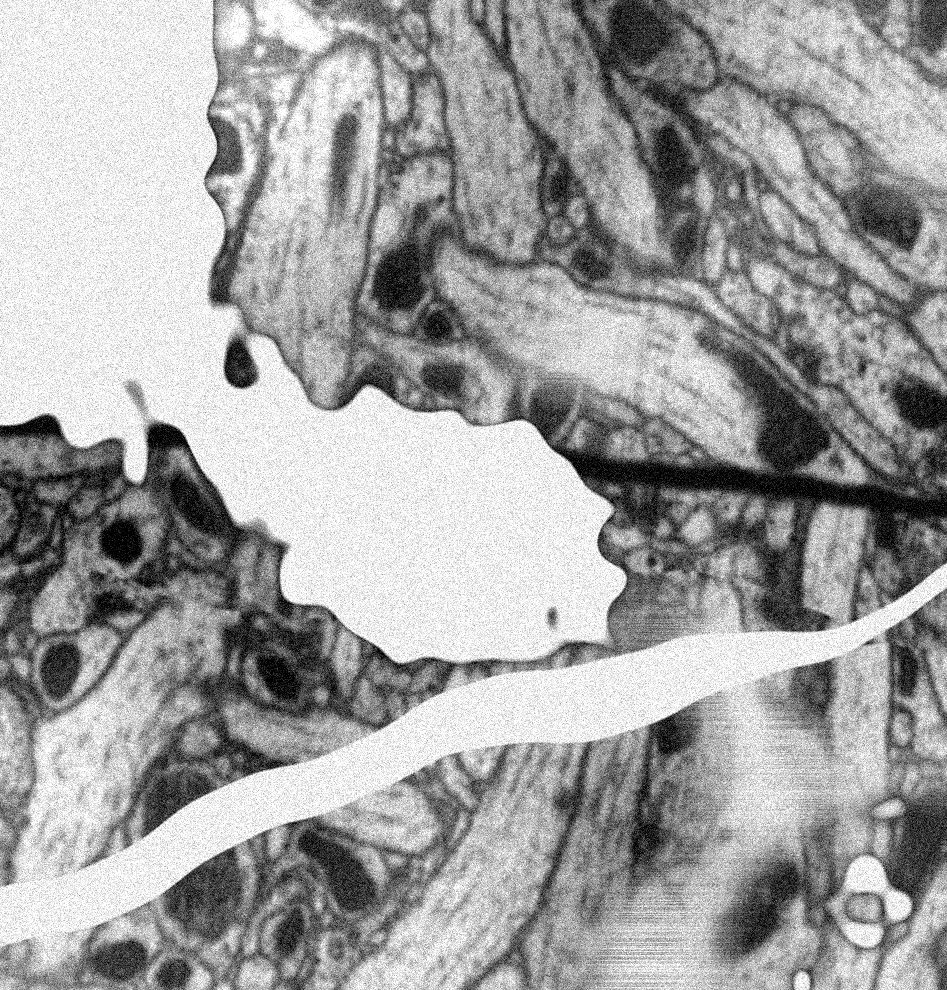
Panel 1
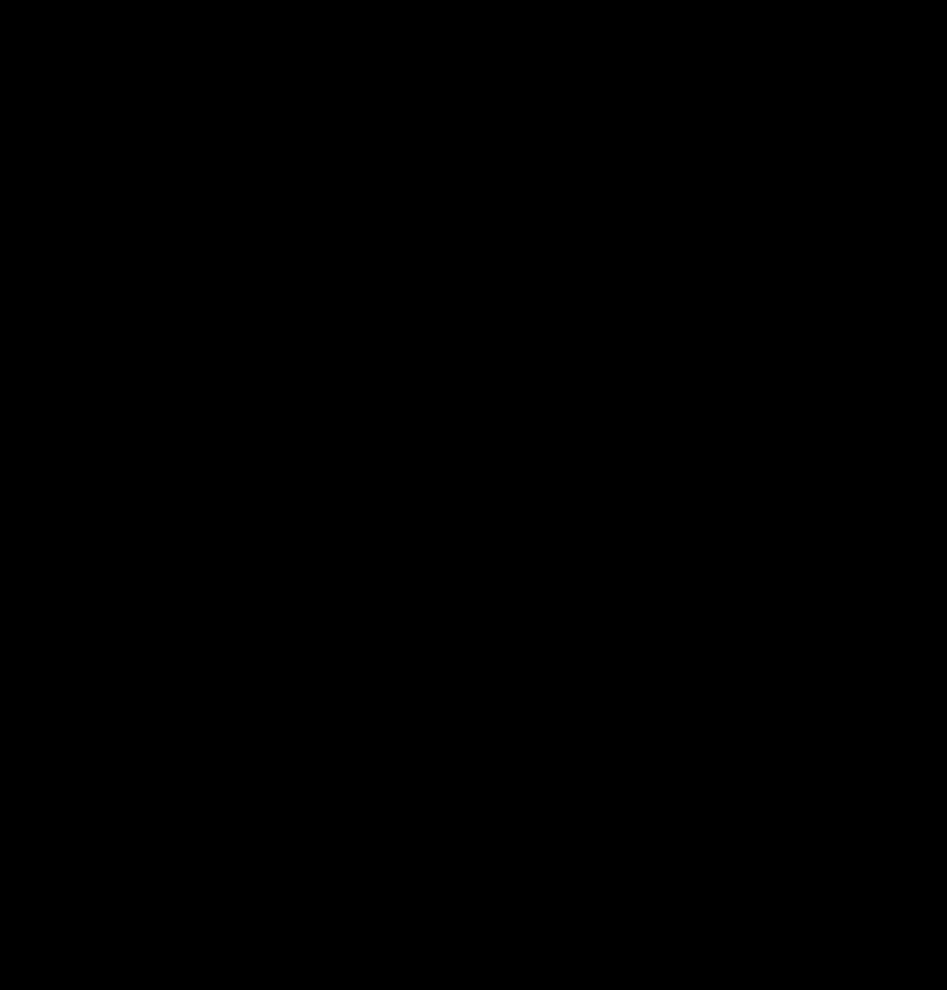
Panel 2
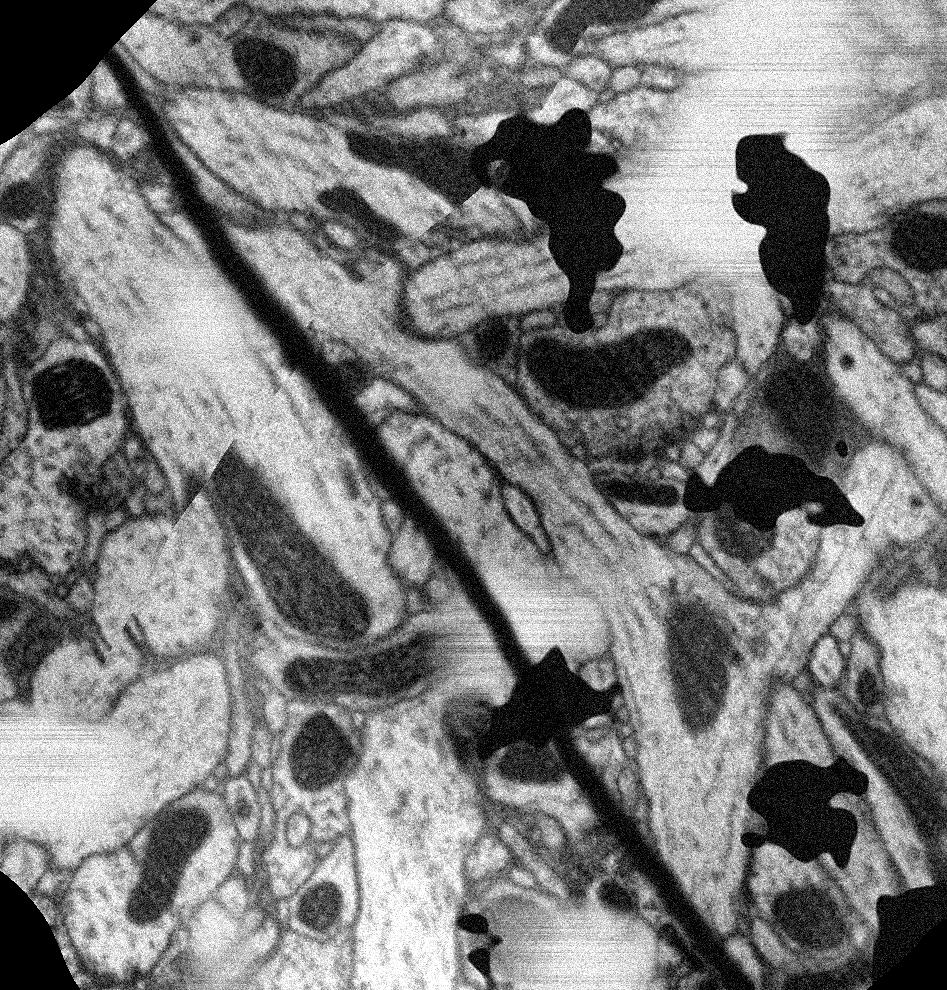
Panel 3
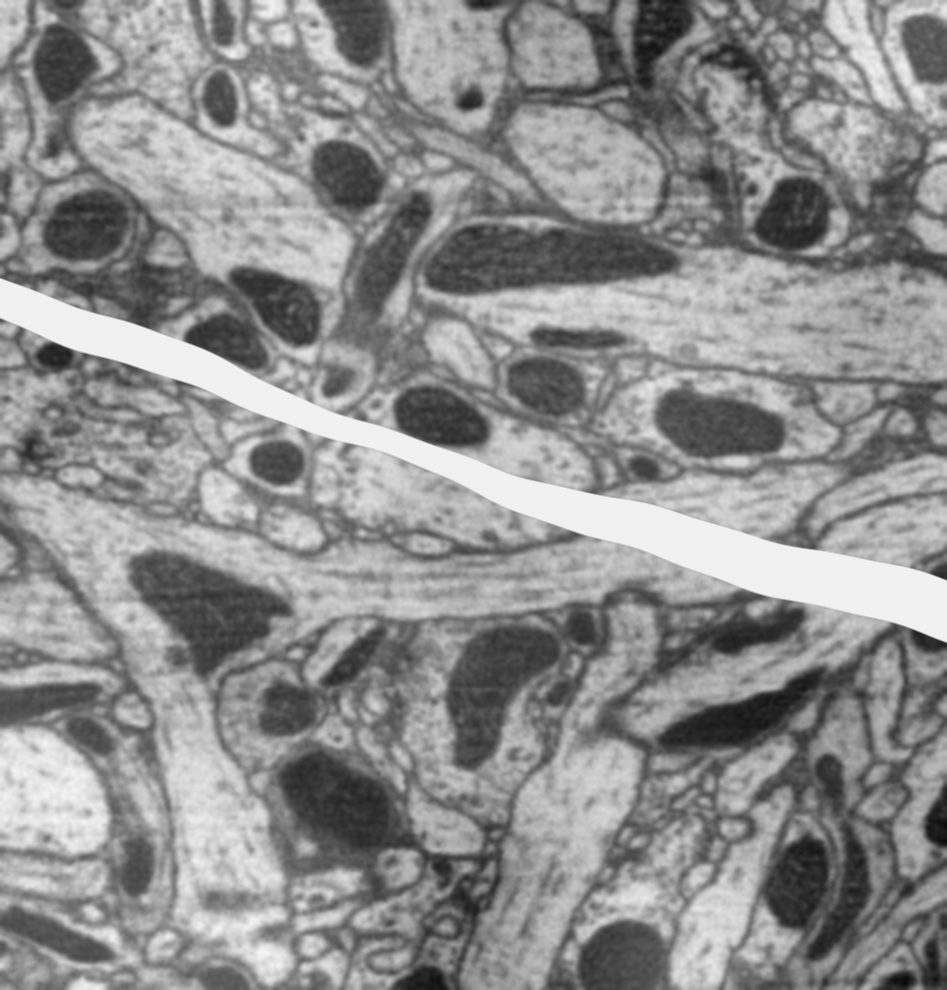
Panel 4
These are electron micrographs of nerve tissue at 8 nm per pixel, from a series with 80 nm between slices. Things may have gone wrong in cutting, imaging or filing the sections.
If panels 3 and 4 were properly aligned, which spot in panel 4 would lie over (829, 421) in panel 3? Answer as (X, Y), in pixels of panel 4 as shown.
(325, 834)

